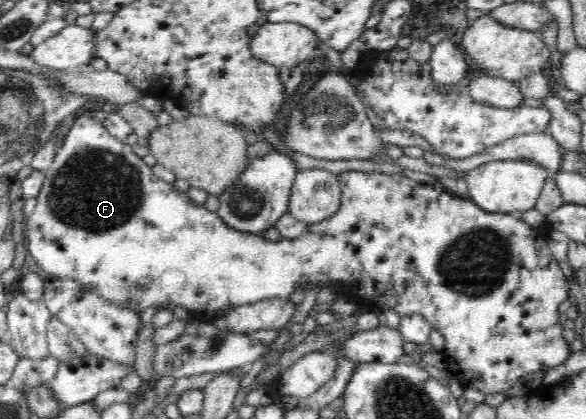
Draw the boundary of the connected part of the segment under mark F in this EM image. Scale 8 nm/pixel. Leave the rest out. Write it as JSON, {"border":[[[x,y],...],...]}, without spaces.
{"border":[[[78,116],[70,131],[58,144],[58,151],[53,162],[45,172],[45,178],[39,194],[37,204],[32,214],[25,217],[27,225],[28,254],[31,255],[46,275],[54,275],[80,282],[82,286],[94,290],[103,300],[112,302],[121,308],[130,308],[140,313],[141,310],[155,306],[173,308],[183,306],[190,312],[199,312],[207,318],[213,317],[219,310],[254,303],[270,298],[287,298],[291,296],[295,284],[300,284],[306,293],[308,288],[335,286],[340,292],[338,296],[350,298],[356,306],[363,307],[362,313],[371,311],[386,311],[394,309],[400,317],[421,314],[445,337],[445,356],[455,379],[464,386],[475,388],[485,395],[503,393],[514,386],[518,381],[537,371],[547,371],[570,358],[570,344],[563,338],[564,326],[559,322],[559,306],[570,298],[568,279],[553,257],[549,243],[537,233],[536,227],[523,222],[516,214],[490,213],[478,207],[471,198],[461,198],[446,191],[442,186],[433,186],[417,182],[403,174],[388,175],[379,172],[344,171],[336,174],[341,187],[341,202],[338,209],[318,223],[307,225],[307,230],[294,239],[280,238],[278,241],[265,239],[261,235],[245,233],[227,225],[217,213],[206,207],[196,205],[189,199],[186,192],[178,191],[172,183],[165,182],[152,171],[143,157],[133,151],[132,145],[121,143],[105,130],[98,121],[85,116]]]}

